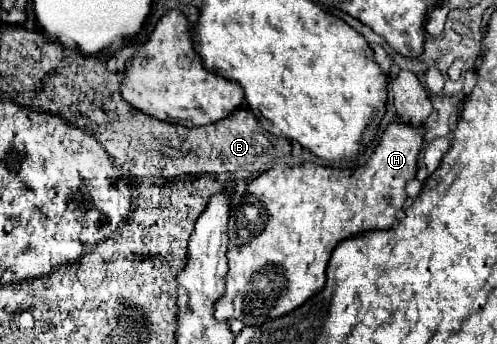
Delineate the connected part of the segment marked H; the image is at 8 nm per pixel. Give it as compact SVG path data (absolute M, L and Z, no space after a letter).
M395 118L393 122L389 122L389 126L385 128L383 136L381 136L381 142L377 144L375 152L371 154L371 158L357 166L357 168L345 168L345 170L339 170L339 168L331 168L331 166L319 166L315 162L305 162L301 166L275 166L267 172L263 172L261 176L253 178L251 182L247 182L245 186L245 192L241 194L239 198L239 204L235 204L235 208L231 210L231 218L229 218L229 250L227 250L227 260L229 260L229 272L225 276L225 294L217 300L215 304L215 318L217 320L243 320L245 324L263 324L263 320L271 320L271 318L277 318L277 316L283 316L291 310L295 310L299 304L303 304L307 298L311 298L313 294L317 294L323 286L325 286L325 268L327 268L327 262L329 262L329 256L333 252L333 248L345 240L345 238L351 238L355 234L361 234L361 232L367 232L367 230L377 230L377 228L391 228L395 218L397 218L397 212L403 208L405 200L407 200L407 194L405 194L405 184L409 180L415 178L417 174L417 156L419 156L419 150L425 142L425 128L423 124L411 124L411 122L401 122L399 118Z

